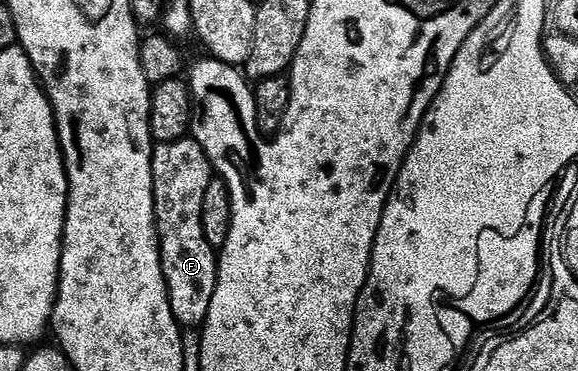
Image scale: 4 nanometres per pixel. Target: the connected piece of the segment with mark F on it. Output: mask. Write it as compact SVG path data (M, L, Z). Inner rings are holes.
M192 138L157 144L153 149L153 193L155 194L155 218L157 219L157 237L161 240L161 265L169 291L171 310L178 324L185 330L197 330L204 325L211 310L211 298L215 298L217 285L218 249L207 242L203 234L203 194L215 178L213 167L209 165L207 154L200 142Z

